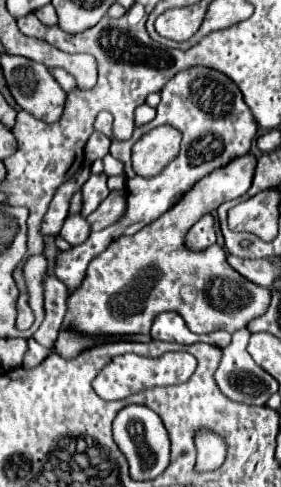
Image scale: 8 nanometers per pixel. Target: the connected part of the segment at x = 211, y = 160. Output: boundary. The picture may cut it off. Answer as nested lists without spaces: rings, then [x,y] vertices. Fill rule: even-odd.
[[[190,67],[180,73],[176,73],[160,91],[160,103],[158,103],[158,127],[160,125],[172,125],[182,133],[182,147],[178,153],[178,159],[170,161],[162,173],[146,179],[134,173],[130,153],[134,145],[134,135],[128,141],[114,141],[110,145],[112,157],[120,159],[126,165],[126,189],[128,189],[128,207],[124,217],[106,227],[104,231],[90,233],[90,237],[68,249],[56,253],[56,267],[54,275],[62,279],[62,283],[68,287],[68,291],[76,291],[84,281],[84,271],[94,255],[98,255],[102,249],[106,249],[114,239],[122,235],[134,235],[154,219],[158,219],[162,213],[166,213],[182,195],[184,191],[214,171],[216,167],[226,165],[238,155],[244,155],[250,151],[252,139],[258,133],[258,125],[252,119],[250,109],[246,107],[240,89],[224,75],[210,67]]]

